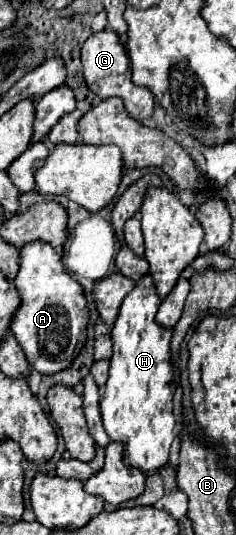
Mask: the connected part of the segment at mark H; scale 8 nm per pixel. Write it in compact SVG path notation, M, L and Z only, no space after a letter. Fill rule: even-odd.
M145 275L125 297L113 327L113 357L109 381L101 399L101 419L111 441L123 443L125 463L143 473L165 467L171 443L177 435L177 419L173 415L173 393L177 383L173 377L169 329L179 321L188 293L189 281L181 277L169 297L161 303L151 275Z

